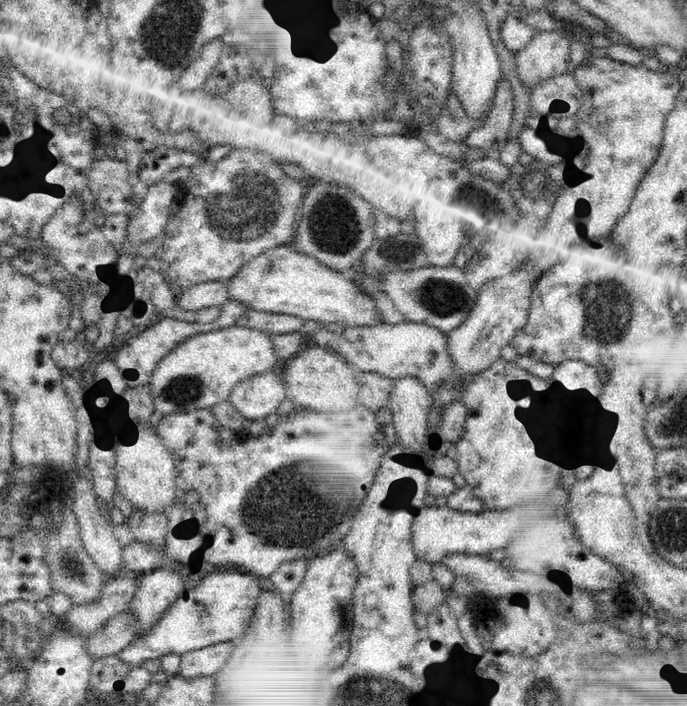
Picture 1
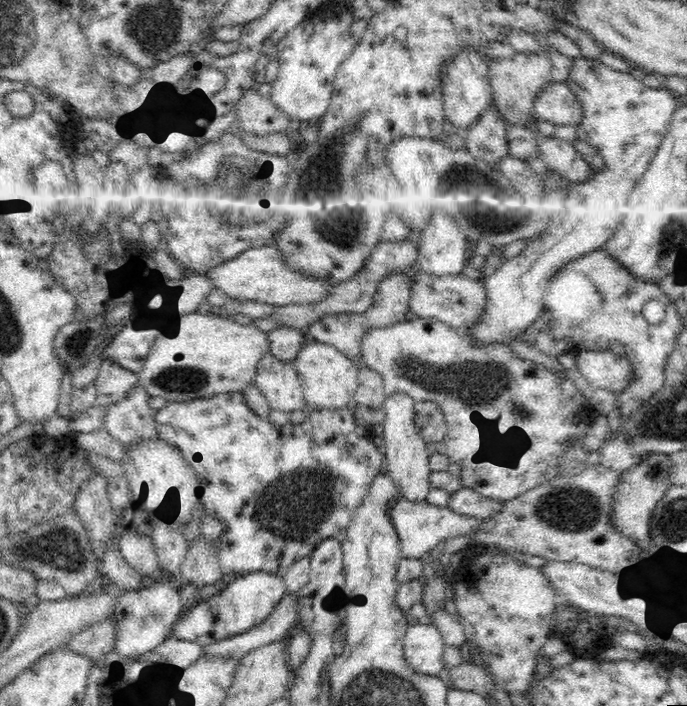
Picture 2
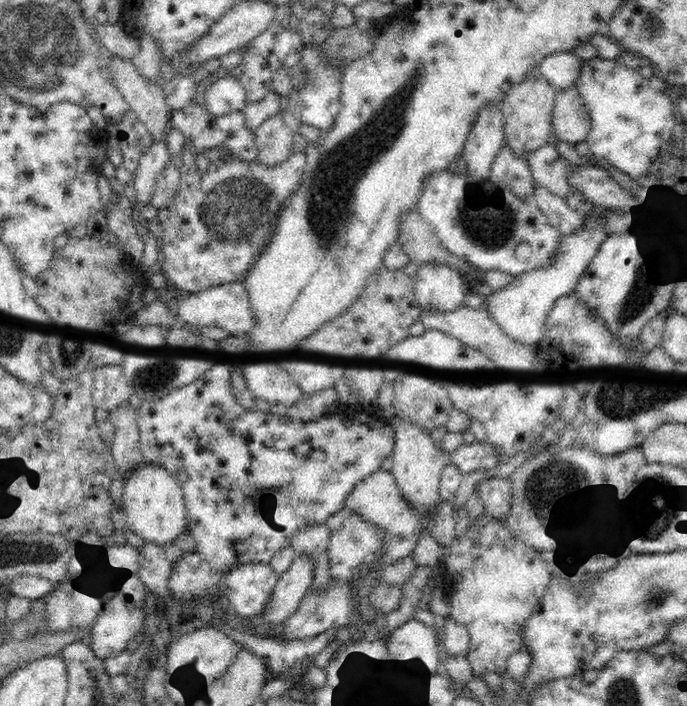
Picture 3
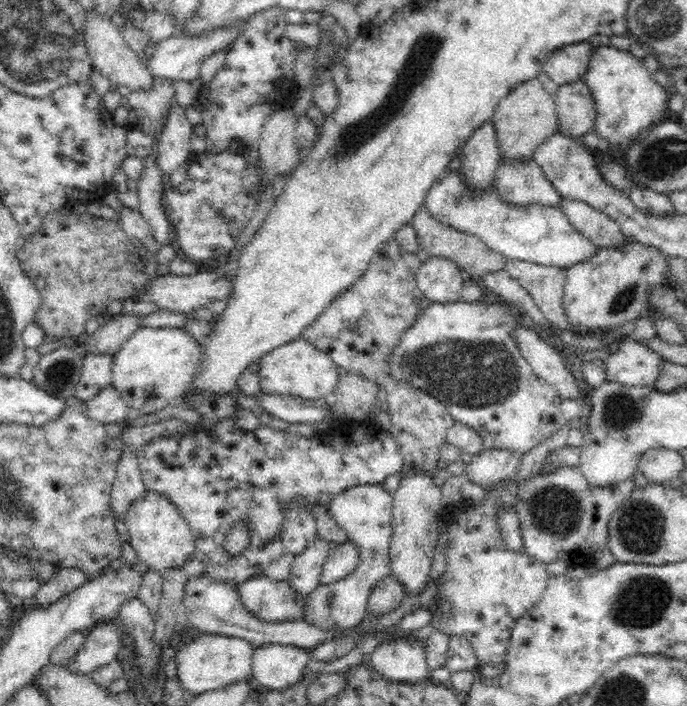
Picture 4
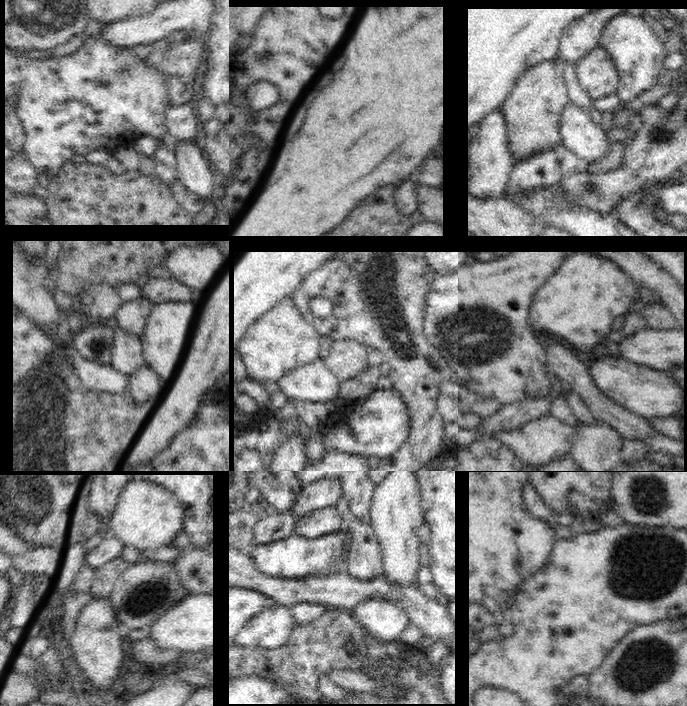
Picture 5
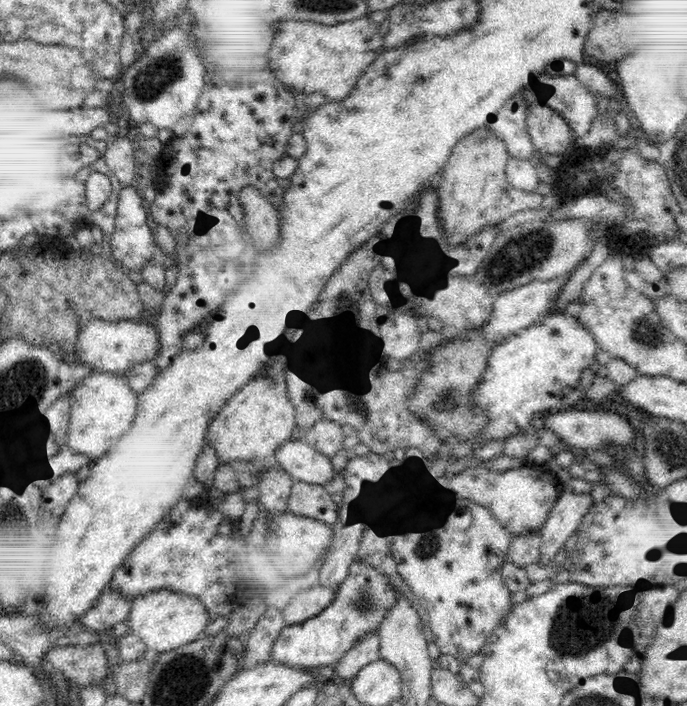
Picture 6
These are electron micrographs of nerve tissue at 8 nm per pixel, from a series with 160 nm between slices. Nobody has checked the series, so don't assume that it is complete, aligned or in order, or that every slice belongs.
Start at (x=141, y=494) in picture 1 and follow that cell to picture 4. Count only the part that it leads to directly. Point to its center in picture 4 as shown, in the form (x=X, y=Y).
(x=158, y=533)

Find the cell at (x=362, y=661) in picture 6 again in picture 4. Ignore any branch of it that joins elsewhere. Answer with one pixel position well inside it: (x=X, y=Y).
(x=388, y=595)

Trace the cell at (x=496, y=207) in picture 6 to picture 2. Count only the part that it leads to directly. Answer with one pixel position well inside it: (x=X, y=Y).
(x=515, y=80)

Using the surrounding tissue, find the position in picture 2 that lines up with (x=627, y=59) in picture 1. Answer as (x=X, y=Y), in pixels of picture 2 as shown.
(x=627, y=75)

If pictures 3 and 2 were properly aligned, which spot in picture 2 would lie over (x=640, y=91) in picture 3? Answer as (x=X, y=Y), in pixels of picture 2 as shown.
(x=636, y=92)

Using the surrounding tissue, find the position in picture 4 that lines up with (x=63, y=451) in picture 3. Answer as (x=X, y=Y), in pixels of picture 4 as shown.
(x=62, y=461)

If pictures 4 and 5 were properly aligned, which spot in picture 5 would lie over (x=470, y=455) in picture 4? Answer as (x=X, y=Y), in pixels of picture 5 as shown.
(x=460, y=422)

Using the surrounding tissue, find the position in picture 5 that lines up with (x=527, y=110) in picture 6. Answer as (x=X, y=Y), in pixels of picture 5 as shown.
(x=582, y=47)

